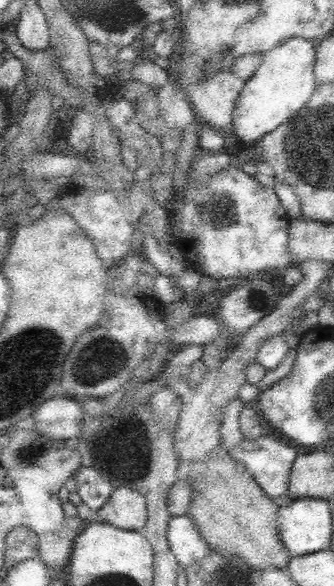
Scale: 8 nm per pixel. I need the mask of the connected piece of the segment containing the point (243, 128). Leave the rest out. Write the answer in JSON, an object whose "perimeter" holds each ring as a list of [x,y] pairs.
{"perimeter":[[[294,37],[263,54],[262,62],[256,72],[245,81],[234,104],[231,126],[240,140],[254,142],[254,146],[257,146],[265,134],[288,122],[309,101],[317,87],[314,77],[316,43]]]}

